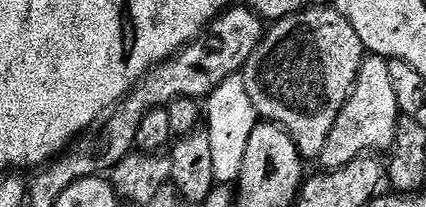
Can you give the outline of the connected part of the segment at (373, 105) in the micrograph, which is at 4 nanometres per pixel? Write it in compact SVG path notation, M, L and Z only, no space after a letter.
M369 55L362 59L353 91L343 105L339 117L335 117L331 133L327 133L327 145L323 145L320 166L326 171L334 171L355 161L360 155L388 152L393 145L398 118L397 98L395 88L391 86L389 60L382 55Z

